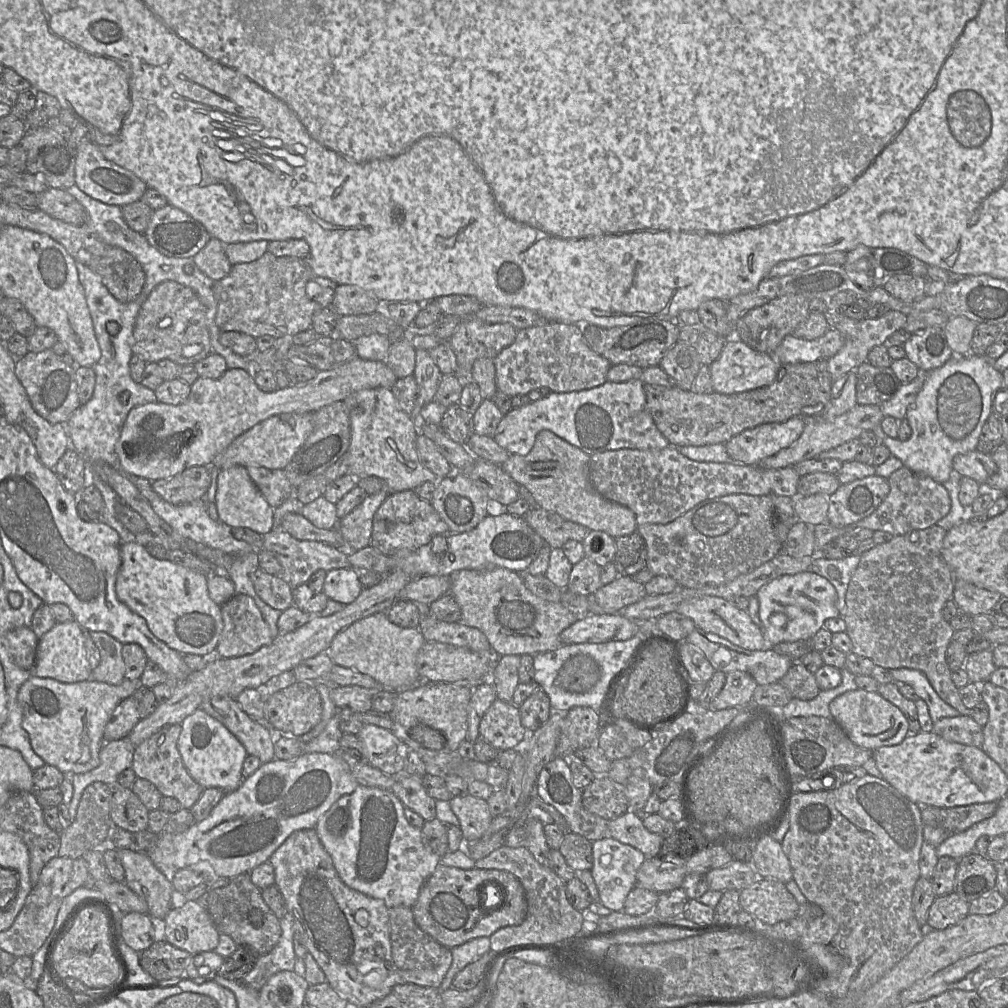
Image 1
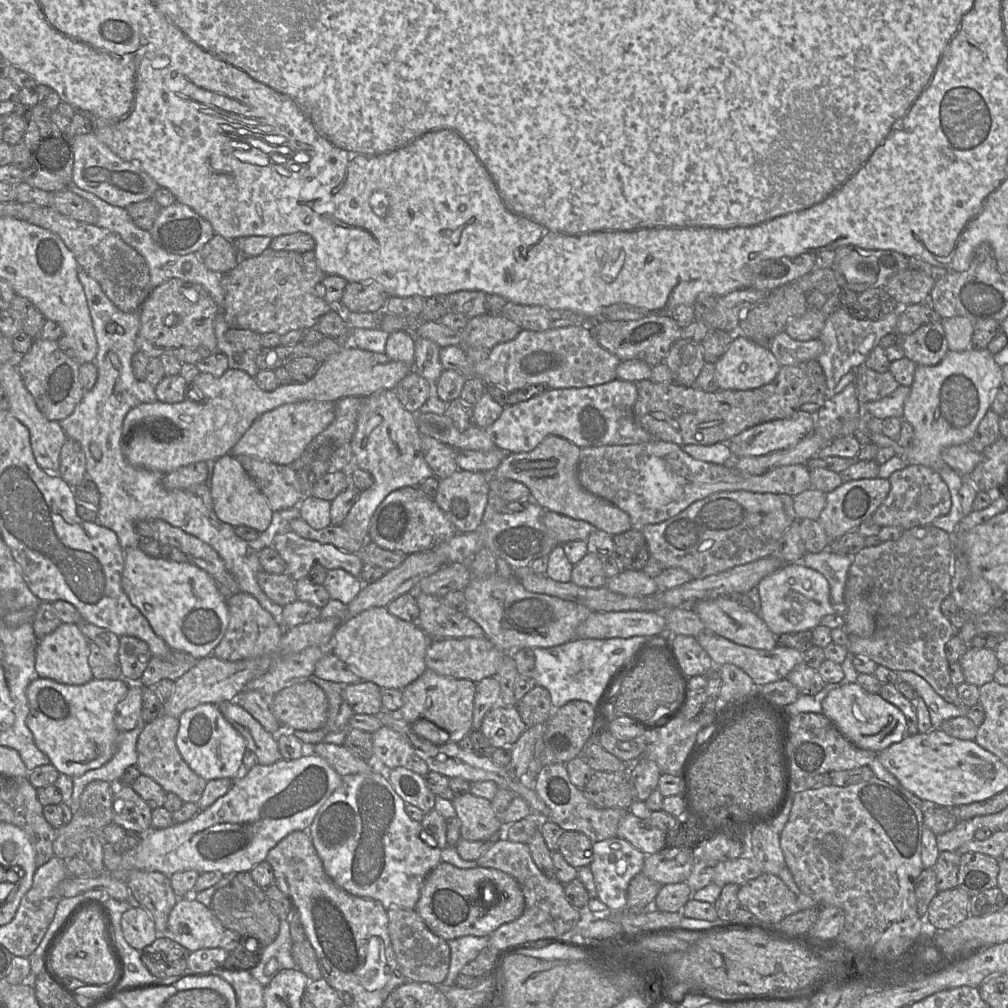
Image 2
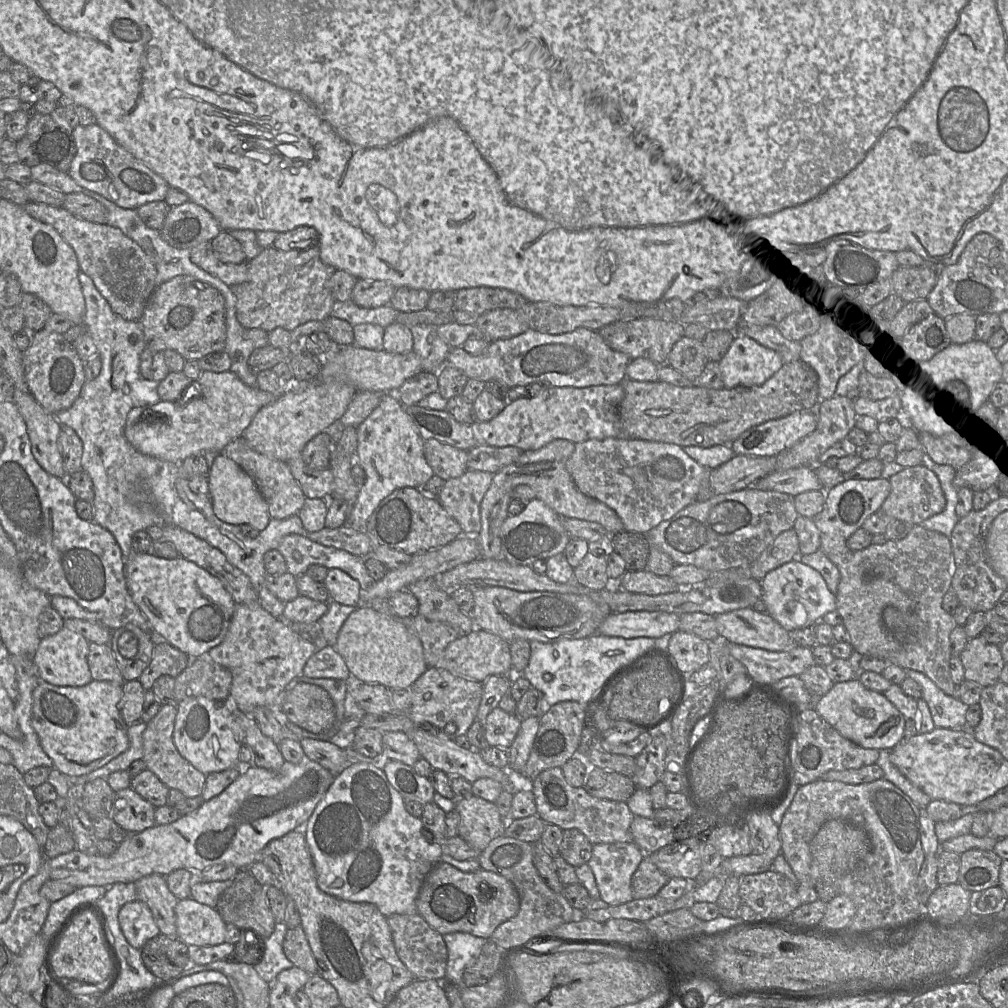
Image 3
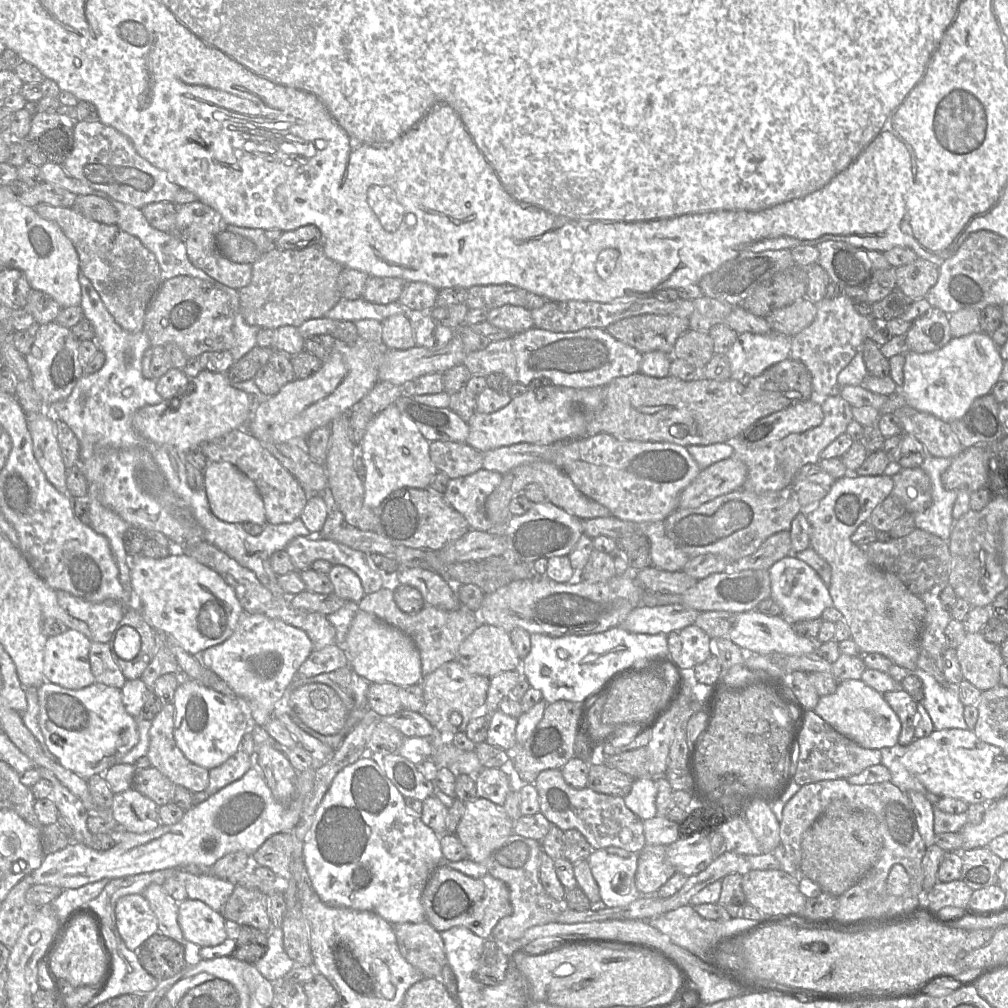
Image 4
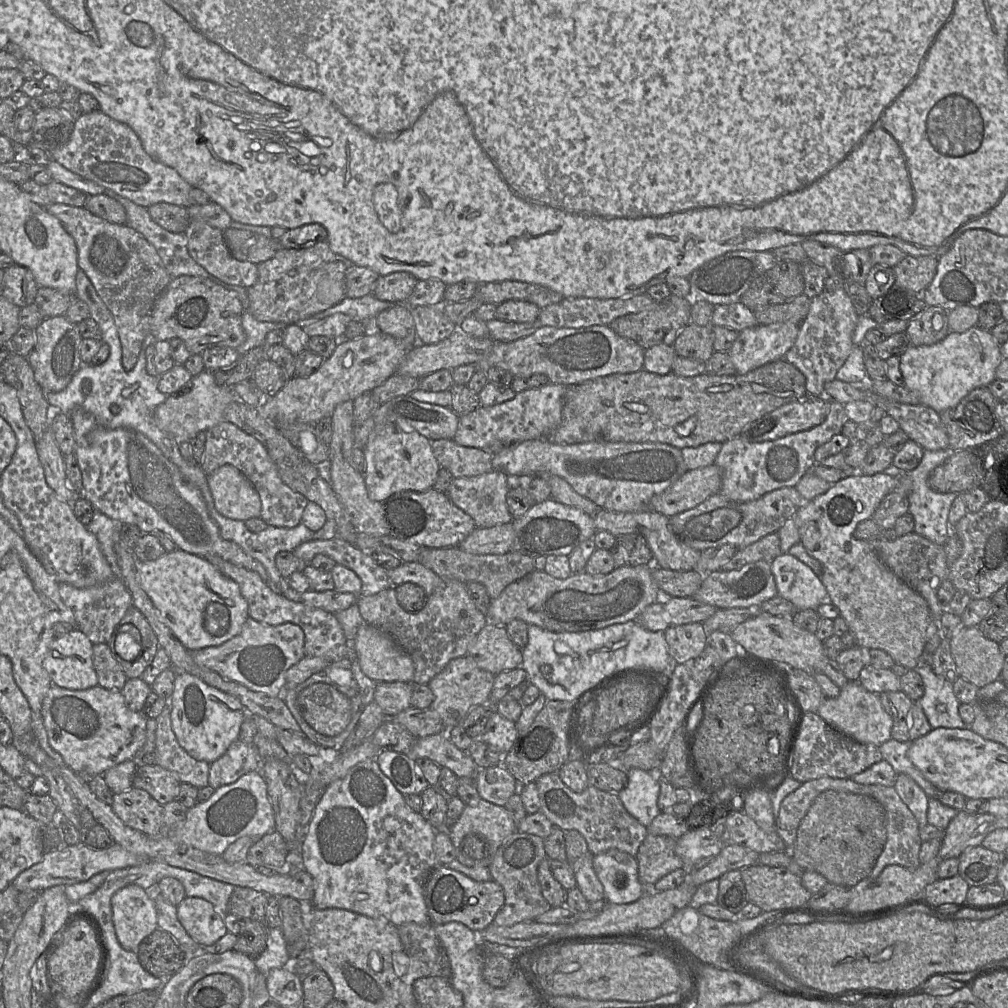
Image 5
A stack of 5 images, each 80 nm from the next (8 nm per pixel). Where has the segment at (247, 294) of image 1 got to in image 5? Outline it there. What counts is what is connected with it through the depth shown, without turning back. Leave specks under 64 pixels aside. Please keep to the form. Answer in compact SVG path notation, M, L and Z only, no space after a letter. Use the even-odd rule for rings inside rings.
M328 241L317 243L308 248L281 248L269 260L258 264L258 280L247 288L248 310L262 322L280 322L287 325L296 324L337 305L346 296L346 271L351 263L335 253Z

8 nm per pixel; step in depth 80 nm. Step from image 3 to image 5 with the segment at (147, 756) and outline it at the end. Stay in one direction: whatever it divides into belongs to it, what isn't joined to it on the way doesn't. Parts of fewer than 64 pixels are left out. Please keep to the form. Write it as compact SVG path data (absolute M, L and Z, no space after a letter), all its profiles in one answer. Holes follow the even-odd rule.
M169 705L156 718L156 723L156 764L173 772L181 783L198 789L209 786L210 764L194 759L179 745L172 730Z

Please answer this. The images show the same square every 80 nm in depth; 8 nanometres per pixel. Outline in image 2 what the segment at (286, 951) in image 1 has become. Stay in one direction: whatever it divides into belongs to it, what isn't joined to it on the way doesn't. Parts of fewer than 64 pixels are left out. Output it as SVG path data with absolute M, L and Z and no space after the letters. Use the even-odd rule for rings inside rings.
M280 920L276 939L264 947L259 963L249 970L251 975L266 986L281 970L296 968L291 953L292 943L288 922Z

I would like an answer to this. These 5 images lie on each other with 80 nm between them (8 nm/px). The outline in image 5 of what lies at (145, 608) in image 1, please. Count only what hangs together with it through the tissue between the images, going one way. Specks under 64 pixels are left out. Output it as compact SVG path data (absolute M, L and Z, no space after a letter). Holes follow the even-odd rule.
M175 549L156 560L138 563L137 577L162 621L189 651L223 644L240 633L249 617L248 603L237 583L224 576L204 557Z

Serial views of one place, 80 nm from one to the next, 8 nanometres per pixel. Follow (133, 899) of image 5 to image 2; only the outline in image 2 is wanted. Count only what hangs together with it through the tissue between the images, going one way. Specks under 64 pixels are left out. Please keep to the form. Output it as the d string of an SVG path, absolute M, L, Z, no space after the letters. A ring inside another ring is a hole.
M131 905L131 908L122 914L121 928L126 942L138 951L142 951L157 938L153 918L139 905Z

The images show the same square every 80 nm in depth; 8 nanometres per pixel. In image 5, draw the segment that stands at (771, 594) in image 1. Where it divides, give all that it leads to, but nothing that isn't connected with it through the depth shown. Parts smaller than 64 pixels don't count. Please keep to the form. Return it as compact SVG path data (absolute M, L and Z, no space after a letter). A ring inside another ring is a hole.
M787 553L780 554L771 563L777 596L790 601L796 610L816 610L828 600L821 579L805 563Z

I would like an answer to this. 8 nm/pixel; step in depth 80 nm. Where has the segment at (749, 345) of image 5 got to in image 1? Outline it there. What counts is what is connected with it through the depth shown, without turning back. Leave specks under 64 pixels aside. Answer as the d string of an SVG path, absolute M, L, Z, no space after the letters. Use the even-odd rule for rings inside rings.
M734 336L727 339L720 356L710 365L713 389L725 395L769 386L777 379L779 369L773 354L756 351Z

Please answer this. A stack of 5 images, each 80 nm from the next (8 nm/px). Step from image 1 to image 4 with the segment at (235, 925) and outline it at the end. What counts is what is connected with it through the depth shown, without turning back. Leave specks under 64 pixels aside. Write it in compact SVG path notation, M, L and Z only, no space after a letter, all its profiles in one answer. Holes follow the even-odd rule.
M235 885L220 913L225 920L234 921L241 926L250 925L262 932L271 933L269 898L258 889Z

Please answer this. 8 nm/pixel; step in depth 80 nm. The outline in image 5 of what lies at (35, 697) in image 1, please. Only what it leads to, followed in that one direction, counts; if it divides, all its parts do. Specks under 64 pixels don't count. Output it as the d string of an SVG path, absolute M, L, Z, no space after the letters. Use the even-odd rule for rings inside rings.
M52 685L43 699L41 716L50 746L62 756L67 767L85 778L103 775L119 763L135 760L146 741L147 717L144 713L130 710L121 691L98 685L86 690L69 690Z

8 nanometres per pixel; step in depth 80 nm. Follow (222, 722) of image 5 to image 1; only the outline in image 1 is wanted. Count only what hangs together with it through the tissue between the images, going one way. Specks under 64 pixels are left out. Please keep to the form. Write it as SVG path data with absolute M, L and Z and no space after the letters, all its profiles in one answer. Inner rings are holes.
M198 708L181 723L177 747L190 776L204 789L236 790L243 781L243 763L248 755L243 744L218 720Z

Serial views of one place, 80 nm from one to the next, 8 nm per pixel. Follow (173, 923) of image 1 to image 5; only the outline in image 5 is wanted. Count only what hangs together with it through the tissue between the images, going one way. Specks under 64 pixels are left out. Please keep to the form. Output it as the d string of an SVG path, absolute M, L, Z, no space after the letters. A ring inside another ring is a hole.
M186 896L177 906L177 917L199 947L213 945L228 932L224 916L200 897Z

